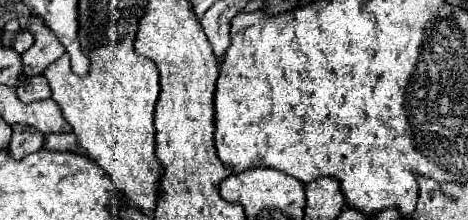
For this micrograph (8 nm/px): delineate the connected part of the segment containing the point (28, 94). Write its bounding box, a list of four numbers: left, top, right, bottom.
[17,74,51,104]

